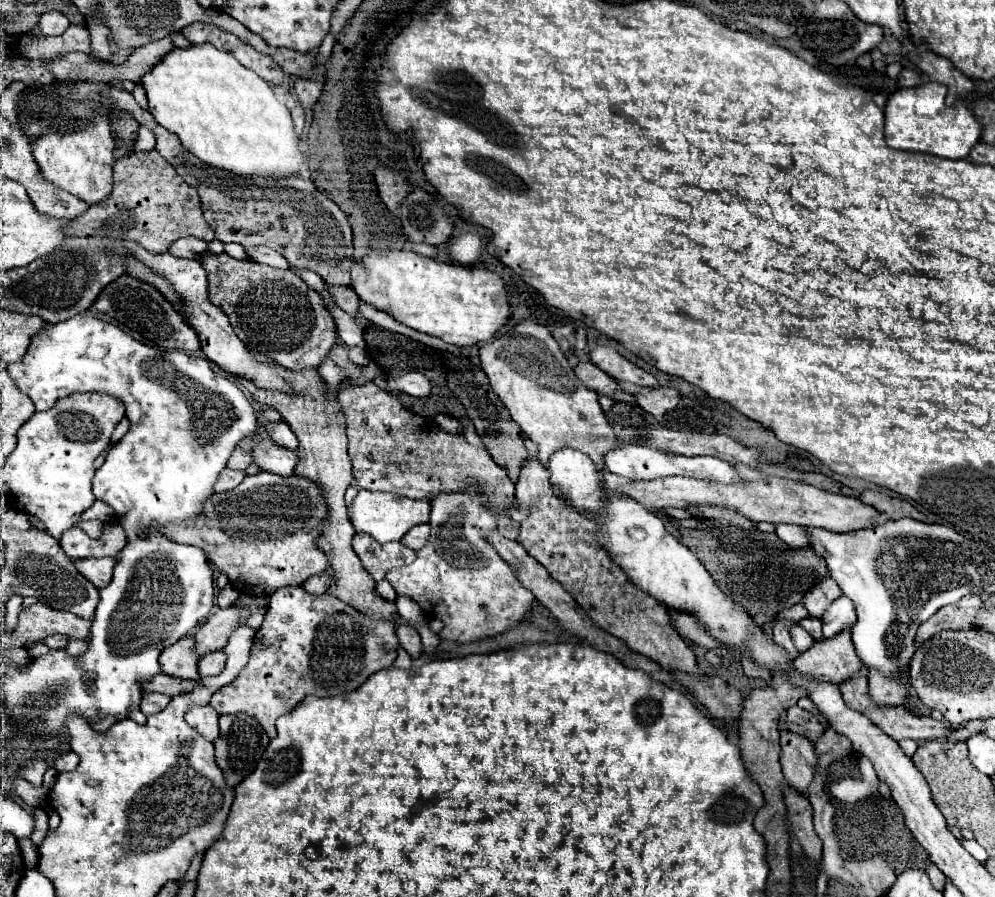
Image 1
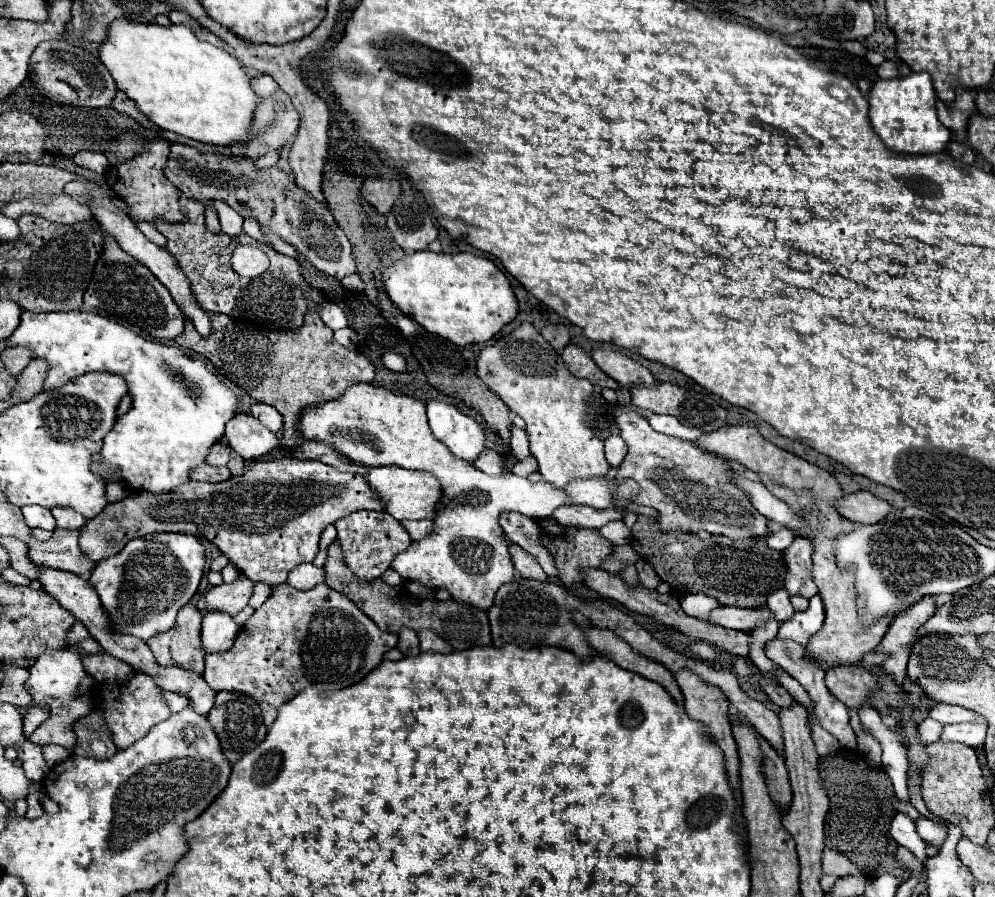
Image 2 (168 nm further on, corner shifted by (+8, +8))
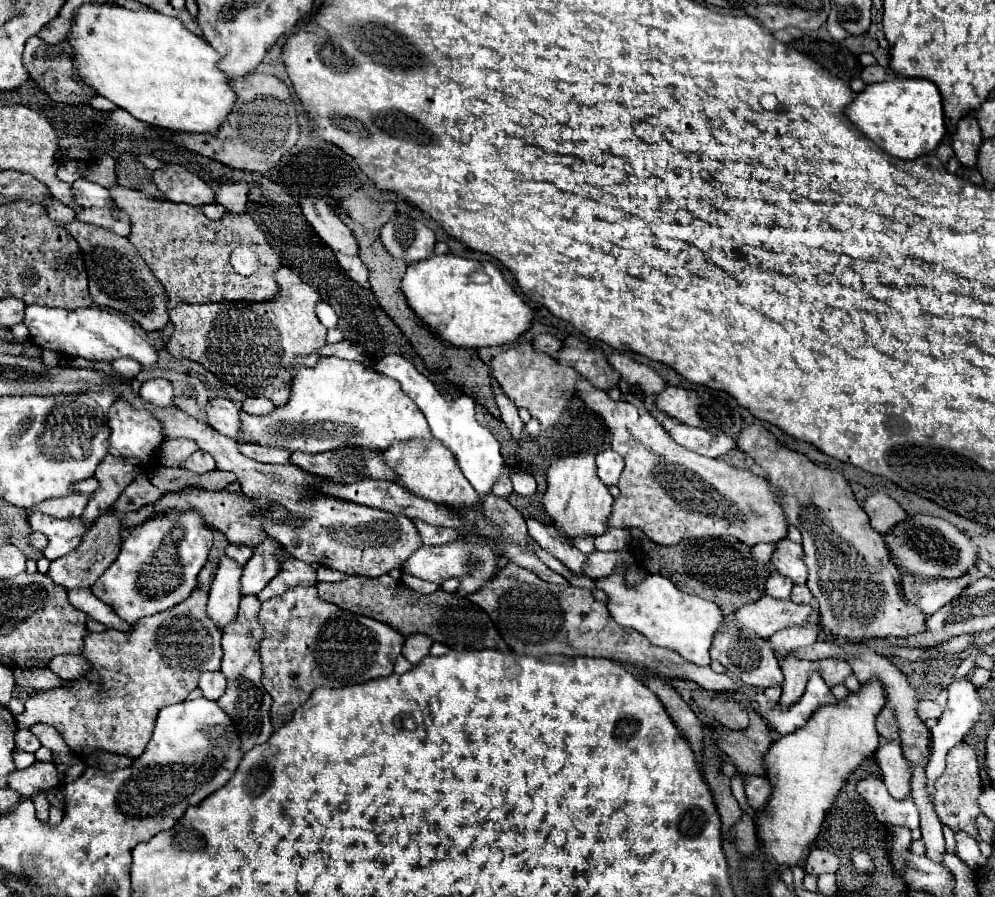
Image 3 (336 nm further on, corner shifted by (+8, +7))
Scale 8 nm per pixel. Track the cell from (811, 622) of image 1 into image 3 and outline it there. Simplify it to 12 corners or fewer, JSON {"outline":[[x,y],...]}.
{"outline":[[795,585],[791,593],[793,603],[809,605],[813,595],[805,585]]}

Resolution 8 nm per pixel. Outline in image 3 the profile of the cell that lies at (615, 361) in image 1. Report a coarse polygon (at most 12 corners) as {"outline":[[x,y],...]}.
{"outline":[[613,353],[625,401],[653,409],[665,381],[651,367]]}

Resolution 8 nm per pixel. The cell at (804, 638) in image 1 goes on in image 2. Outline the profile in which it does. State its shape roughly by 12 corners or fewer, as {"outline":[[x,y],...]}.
{"outline":[[785,588],[771,592],[767,606],[777,622],[795,614]]}

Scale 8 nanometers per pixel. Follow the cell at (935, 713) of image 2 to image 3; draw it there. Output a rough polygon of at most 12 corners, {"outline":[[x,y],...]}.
{"outline":[[923,699],[917,705],[921,721],[939,719],[945,707]]}

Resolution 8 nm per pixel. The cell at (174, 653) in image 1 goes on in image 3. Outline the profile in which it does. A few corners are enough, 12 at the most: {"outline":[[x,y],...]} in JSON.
{"outline":[[195,589],[129,635],[87,635],[91,671],[31,695],[81,757],[139,757],[157,713],[219,671]]}

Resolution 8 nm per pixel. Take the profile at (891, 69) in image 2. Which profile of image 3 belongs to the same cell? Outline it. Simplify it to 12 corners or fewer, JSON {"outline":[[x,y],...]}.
{"outline":[[875,63],[863,69],[865,83],[879,83],[887,79],[885,67]]}

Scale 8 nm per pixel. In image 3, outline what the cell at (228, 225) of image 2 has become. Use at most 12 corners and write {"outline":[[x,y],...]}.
{"outline":[[181,165],[157,169],[153,181],[169,201],[215,203],[211,187]]}

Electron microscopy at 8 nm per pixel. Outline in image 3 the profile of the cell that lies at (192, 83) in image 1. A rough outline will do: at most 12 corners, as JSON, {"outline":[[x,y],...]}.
{"outline":[[83,5],[69,43],[143,123],[217,133],[237,101],[175,17]]}

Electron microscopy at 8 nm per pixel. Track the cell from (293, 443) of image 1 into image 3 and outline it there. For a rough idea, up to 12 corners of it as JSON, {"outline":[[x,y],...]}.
{"outline":[[265,397],[245,399],[241,409],[249,415],[265,417],[275,405]]}

